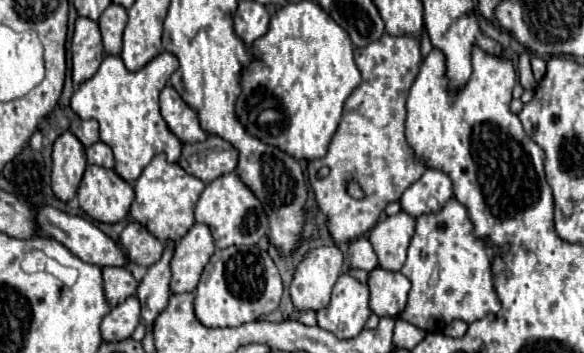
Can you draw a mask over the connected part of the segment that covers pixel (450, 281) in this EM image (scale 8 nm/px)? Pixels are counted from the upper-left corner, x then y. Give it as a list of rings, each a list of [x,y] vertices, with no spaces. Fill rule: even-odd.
[[[454,198],[436,214],[418,216],[416,232],[408,246],[408,258],[400,270],[412,282],[408,306],[400,318],[426,332],[442,334],[452,320],[470,324],[496,312],[500,302],[490,272],[490,262],[496,252],[496,248],[472,236],[466,208]]]

